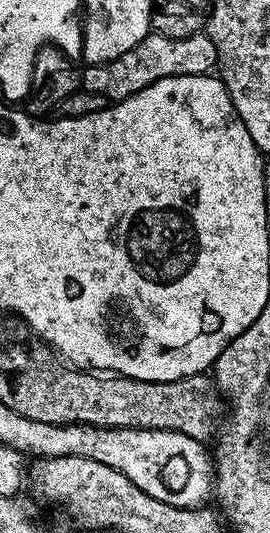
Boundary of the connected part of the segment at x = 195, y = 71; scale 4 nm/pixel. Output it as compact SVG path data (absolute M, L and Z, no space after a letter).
M150 34L139 42L139 46L131 46L127 54L115 58L111 62L91 64L81 68L81 88L91 94L103 94L107 102L116 102L131 98L131 94L139 94L147 86L172 76L204 76L212 73L217 67L217 51L215 42L205 35L191 34L191 38L163 38Z

